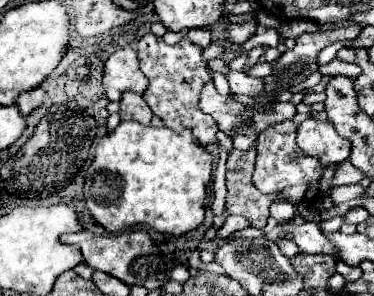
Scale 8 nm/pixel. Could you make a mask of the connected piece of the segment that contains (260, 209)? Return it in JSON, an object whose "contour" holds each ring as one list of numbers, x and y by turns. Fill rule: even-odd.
{"contour":[[252,146,248,152,232,150,226,164,226,208,230,214,246,216,252,226,266,226,270,216,268,206,274,200,272,194,260,194,252,184,256,148]]}

